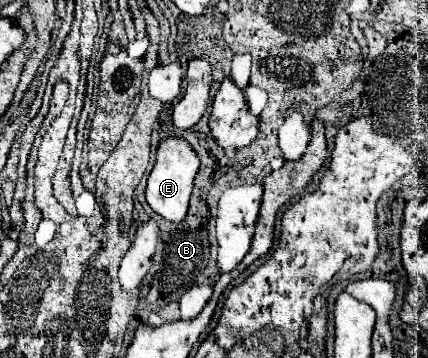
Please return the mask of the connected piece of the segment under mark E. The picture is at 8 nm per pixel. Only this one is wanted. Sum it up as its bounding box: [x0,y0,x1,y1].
[146,137,200,223]

